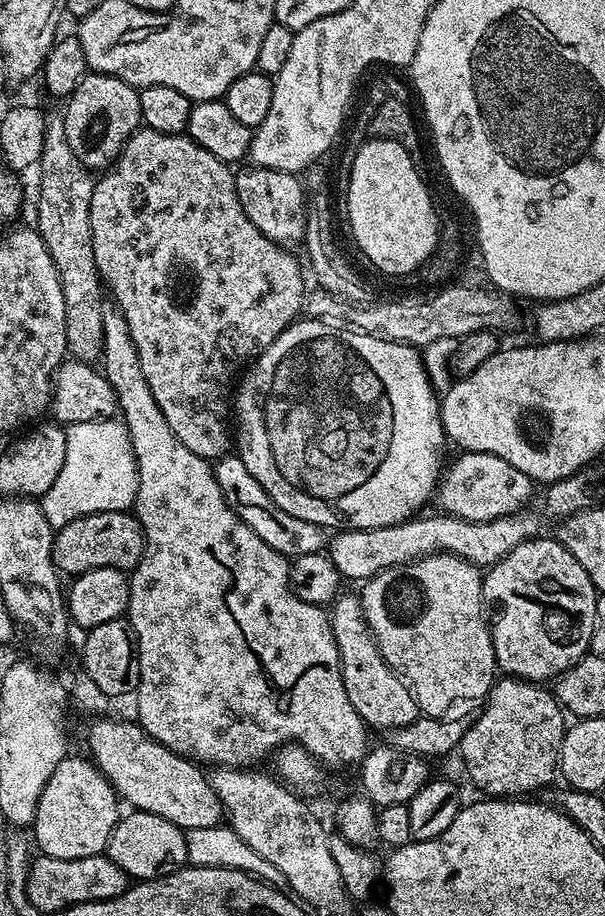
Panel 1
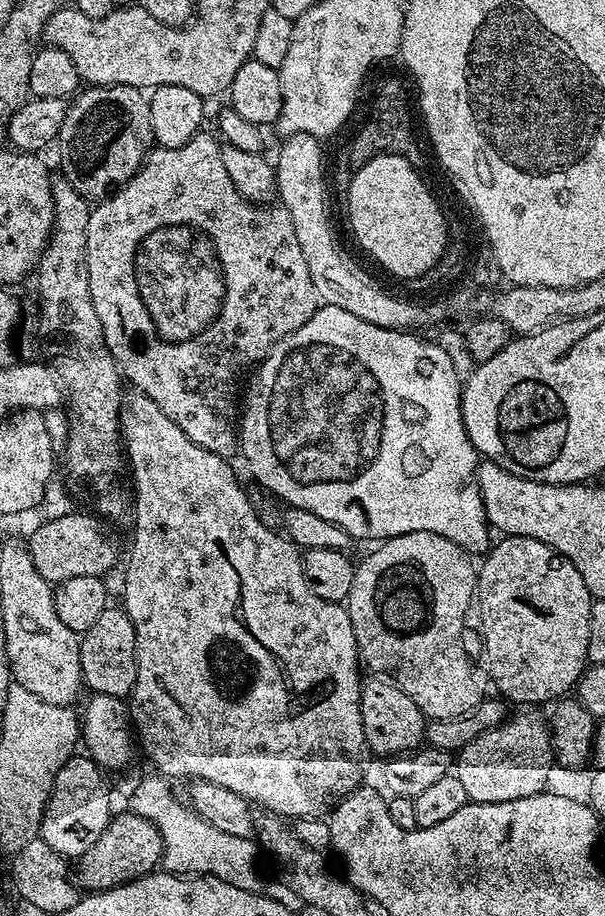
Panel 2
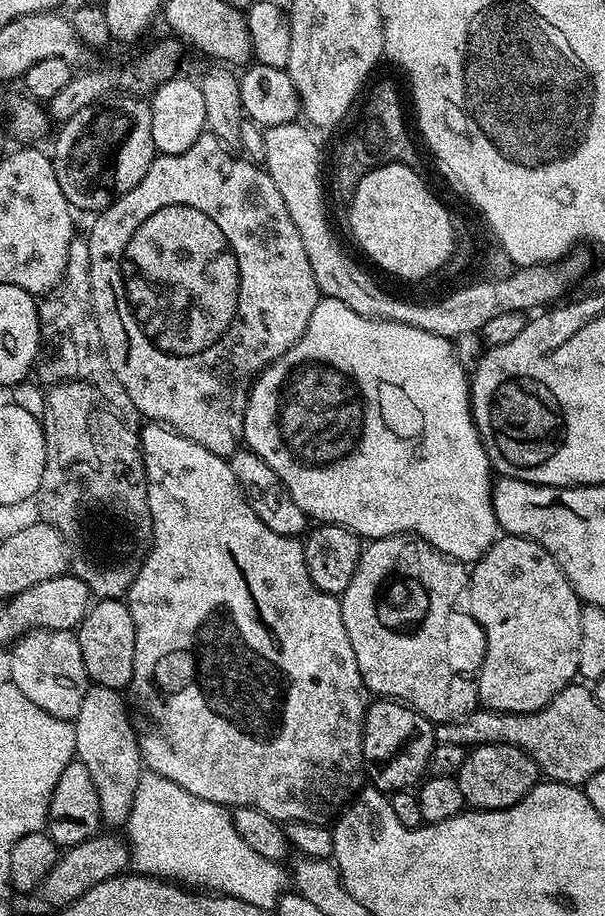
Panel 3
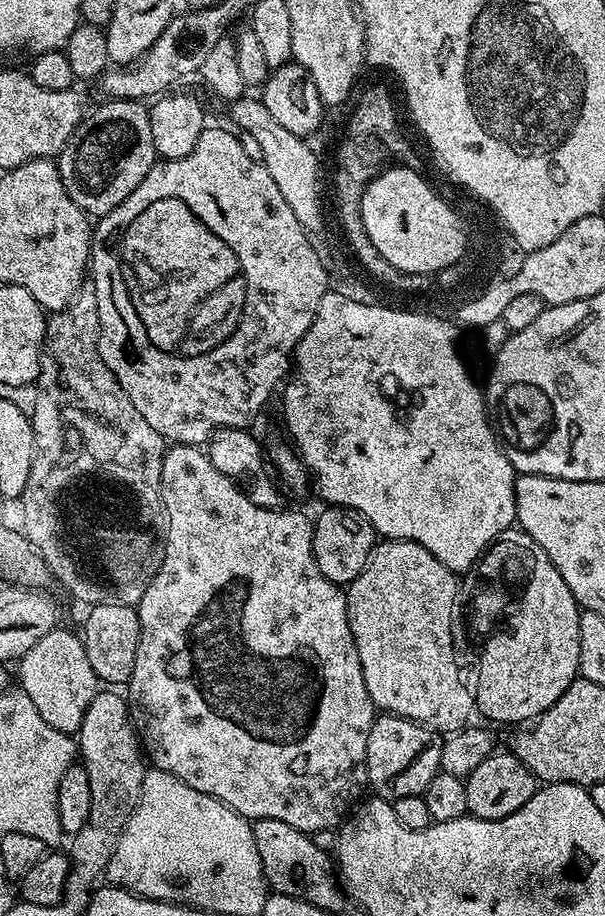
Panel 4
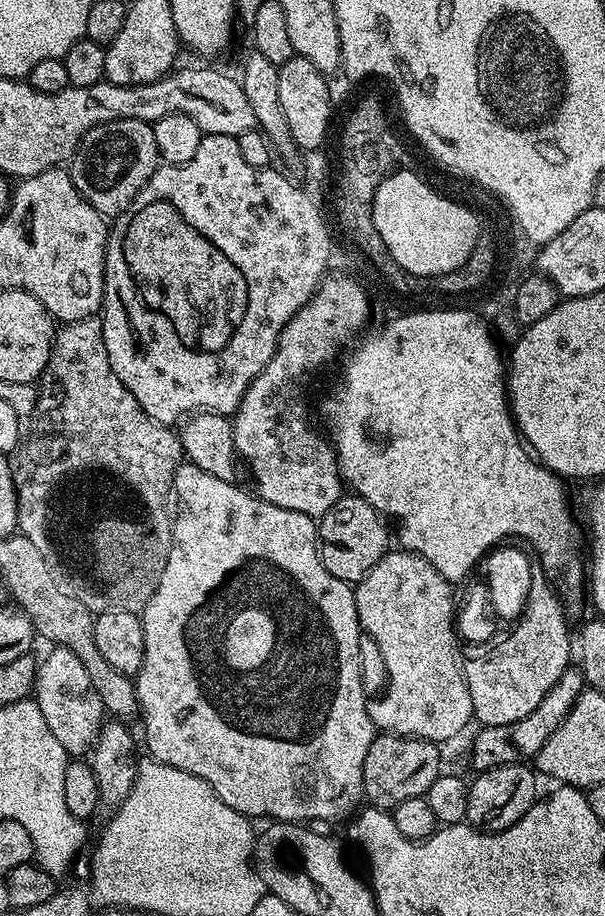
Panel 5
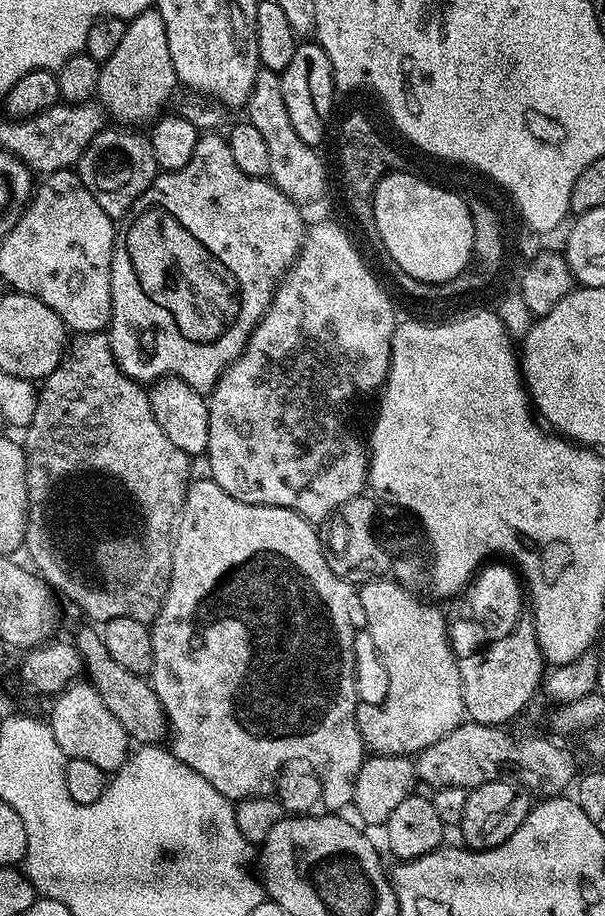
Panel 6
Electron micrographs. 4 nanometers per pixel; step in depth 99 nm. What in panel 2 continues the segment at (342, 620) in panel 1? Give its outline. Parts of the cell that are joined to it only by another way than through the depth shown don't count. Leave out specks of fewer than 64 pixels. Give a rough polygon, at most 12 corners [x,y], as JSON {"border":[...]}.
{"border":[[384,678],[360,689],[368,752],[414,753],[426,718]]}

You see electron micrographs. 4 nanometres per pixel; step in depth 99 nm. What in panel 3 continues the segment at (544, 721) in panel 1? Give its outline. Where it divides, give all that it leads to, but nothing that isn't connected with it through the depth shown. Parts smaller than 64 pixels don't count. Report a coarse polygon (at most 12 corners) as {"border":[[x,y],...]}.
{"border":[[483,744],[454,777],[472,810],[509,808],[537,784],[521,748]]}

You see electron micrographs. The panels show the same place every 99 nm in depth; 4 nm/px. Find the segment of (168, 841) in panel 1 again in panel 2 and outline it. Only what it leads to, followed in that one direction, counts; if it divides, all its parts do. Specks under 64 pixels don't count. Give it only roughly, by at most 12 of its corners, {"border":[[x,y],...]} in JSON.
{"border":[[117,811],[79,857],[83,891],[105,892],[161,867],[153,824]]}

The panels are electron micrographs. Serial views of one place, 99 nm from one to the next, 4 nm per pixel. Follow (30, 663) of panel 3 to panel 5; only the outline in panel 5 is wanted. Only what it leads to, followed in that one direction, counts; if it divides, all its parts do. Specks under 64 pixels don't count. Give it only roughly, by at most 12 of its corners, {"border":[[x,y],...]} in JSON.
{"border":[[65,648],[39,661],[34,699],[69,754],[106,723],[86,666]]}

